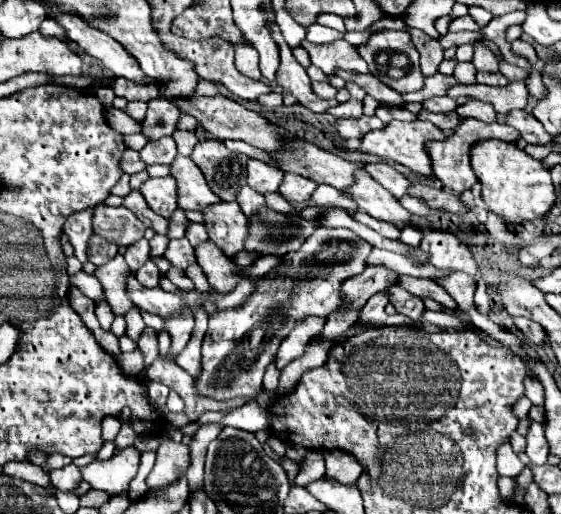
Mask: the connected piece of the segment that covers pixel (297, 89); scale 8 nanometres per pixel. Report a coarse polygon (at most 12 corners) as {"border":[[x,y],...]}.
{"border":[[272,26],[280,48],[278,86],[292,92],[312,112],[338,104],[312,92],[306,70],[296,62],[280,28]]}

